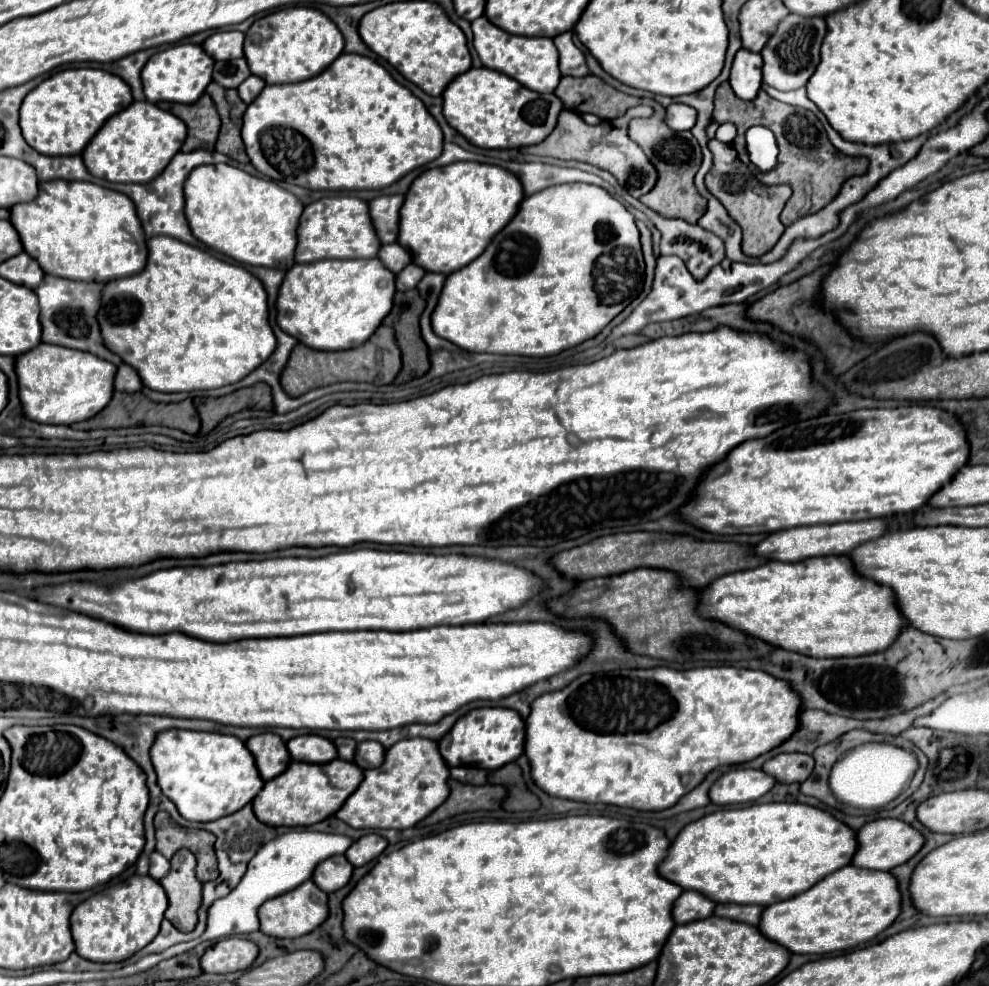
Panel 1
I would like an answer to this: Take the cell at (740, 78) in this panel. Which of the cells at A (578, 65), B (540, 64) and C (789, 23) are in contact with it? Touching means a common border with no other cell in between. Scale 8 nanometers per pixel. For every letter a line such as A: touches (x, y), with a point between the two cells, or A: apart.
A: apart
B: apart
C: touches (762, 68)

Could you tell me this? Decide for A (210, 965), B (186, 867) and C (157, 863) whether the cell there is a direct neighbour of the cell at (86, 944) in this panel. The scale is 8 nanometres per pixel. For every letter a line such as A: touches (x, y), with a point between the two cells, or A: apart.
A: apart
B: touches (166, 897)
C: touches (153, 878)

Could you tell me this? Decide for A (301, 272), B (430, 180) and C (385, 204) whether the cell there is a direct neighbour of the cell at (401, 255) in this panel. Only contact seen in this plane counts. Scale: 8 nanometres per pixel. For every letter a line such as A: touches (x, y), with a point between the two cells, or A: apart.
A: touches (386, 266)
B: touches (406, 249)
C: touches (389, 244)

